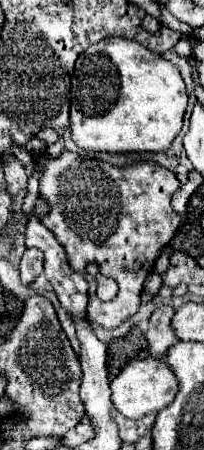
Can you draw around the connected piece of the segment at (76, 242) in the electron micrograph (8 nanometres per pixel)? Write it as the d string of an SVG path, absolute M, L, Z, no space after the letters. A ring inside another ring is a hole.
M62 150L54 160L50 160L48 152L36 152L32 160L34 170L42 170L40 198L46 198L50 206L50 214L40 222L62 242L66 260L88 282L88 318L104 328L120 326L130 314L136 314L154 260L186 222L186 216L176 214L170 206L170 198L180 188L180 180L156 162L112 166L82 158L70 150ZM92 260L98 262L102 276L118 282L118 294L112 302L102 302L96 296L96 280L86 272Z

